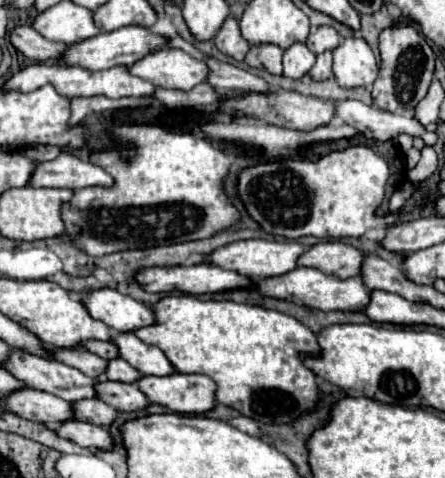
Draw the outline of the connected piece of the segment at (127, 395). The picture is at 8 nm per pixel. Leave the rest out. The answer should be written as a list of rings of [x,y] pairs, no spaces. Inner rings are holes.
[[[105,380],[97,386],[97,398],[121,412],[139,412],[151,404],[151,400],[139,390],[137,384],[123,384],[111,380]]]

